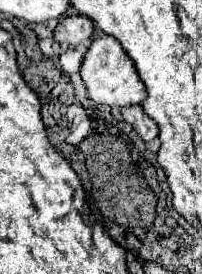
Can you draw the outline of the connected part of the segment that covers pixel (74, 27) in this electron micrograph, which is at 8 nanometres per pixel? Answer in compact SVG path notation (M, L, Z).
M66 16L54 28L54 40L68 46L78 46L90 40L94 34L94 24L86 16Z

